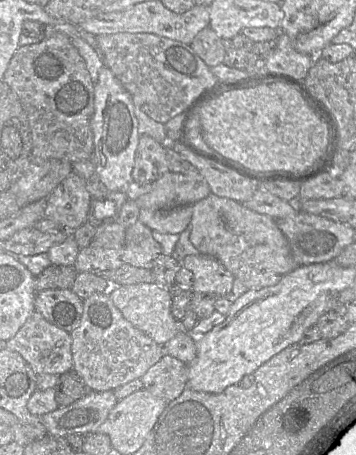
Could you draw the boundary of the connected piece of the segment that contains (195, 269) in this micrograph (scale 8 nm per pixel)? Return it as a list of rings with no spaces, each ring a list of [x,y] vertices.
[[[203,254],[190,255],[185,257],[182,266],[193,275],[192,292],[225,297],[231,291],[235,278],[216,258]]]

